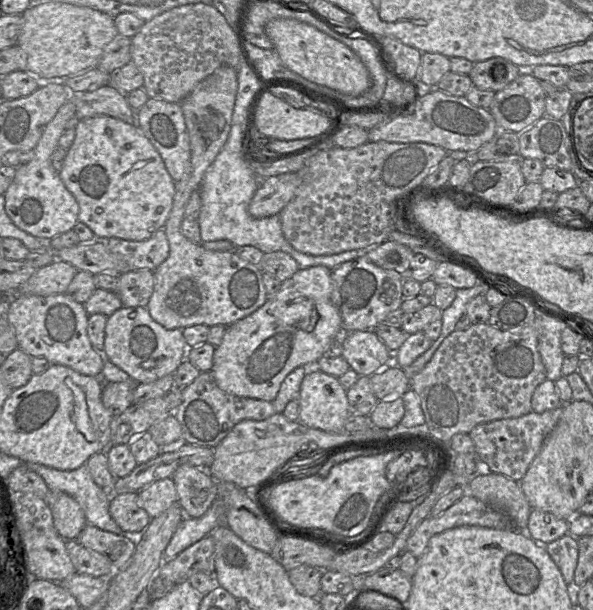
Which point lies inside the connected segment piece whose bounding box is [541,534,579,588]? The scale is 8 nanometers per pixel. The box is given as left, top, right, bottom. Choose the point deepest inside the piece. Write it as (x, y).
(564, 551)

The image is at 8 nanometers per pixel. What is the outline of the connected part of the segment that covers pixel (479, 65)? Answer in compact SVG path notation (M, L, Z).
M494 57L474 63L468 76L475 87L498 92L514 81L522 71L512 62Z

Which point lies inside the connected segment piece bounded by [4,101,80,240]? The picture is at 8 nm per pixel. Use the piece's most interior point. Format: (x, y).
(37, 201)

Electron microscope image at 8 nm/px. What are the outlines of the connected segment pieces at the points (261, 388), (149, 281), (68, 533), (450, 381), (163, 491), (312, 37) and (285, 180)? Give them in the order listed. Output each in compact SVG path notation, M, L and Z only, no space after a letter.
M318 265L299 269L281 283L273 298L255 312L227 326L221 344L215 348L211 372L217 386L224 392L243 398L273 402L285 377L295 368L315 366L329 344L343 335L343 321L332 302L332 270Z
M132 270L119 275L117 295L123 306L147 307L154 292L154 271Z
M50 490L46 500L52 511L56 532L65 540L76 540L87 525L77 501L66 493L51 493Z
M534 321L508 330L478 323L451 332L425 367L411 377L410 388L420 398L429 434L449 444L455 434L469 433L479 423L531 412L533 391L546 379Z
M173 477L153 482L138 492L139 505L152 518L160 515L177 502L176 485Z
M278 18L266 24L265 33L286 67L311 82L352 96L358 96L372 86L369 71L359 56L314 26L296 19Z
M284 173L261 180L249 205L249 213L254 218L265 218L279 214L295 196L301 185L301 176Z

